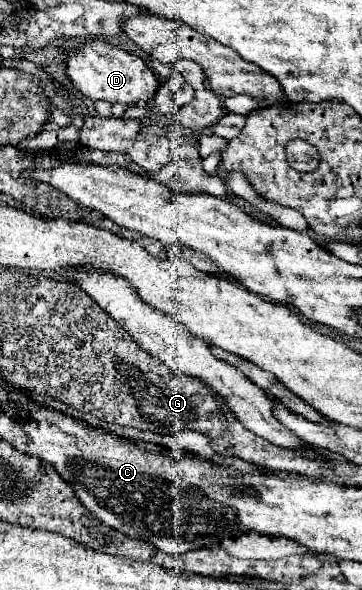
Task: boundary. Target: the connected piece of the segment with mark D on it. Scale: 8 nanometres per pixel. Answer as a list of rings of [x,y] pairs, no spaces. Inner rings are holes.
[[[94,40],[90,44],[84,44],[80,50],[68,52],[66,74],[72,86],[82,92],[82,96],[90,100],[106,100],[110,104],[120,102],[126,106],[134,106],[138,102],[148,102],[154,98],[160,86],[156,76],[146,68],[146,64],[138,56],[110,46],[104,40]]]

